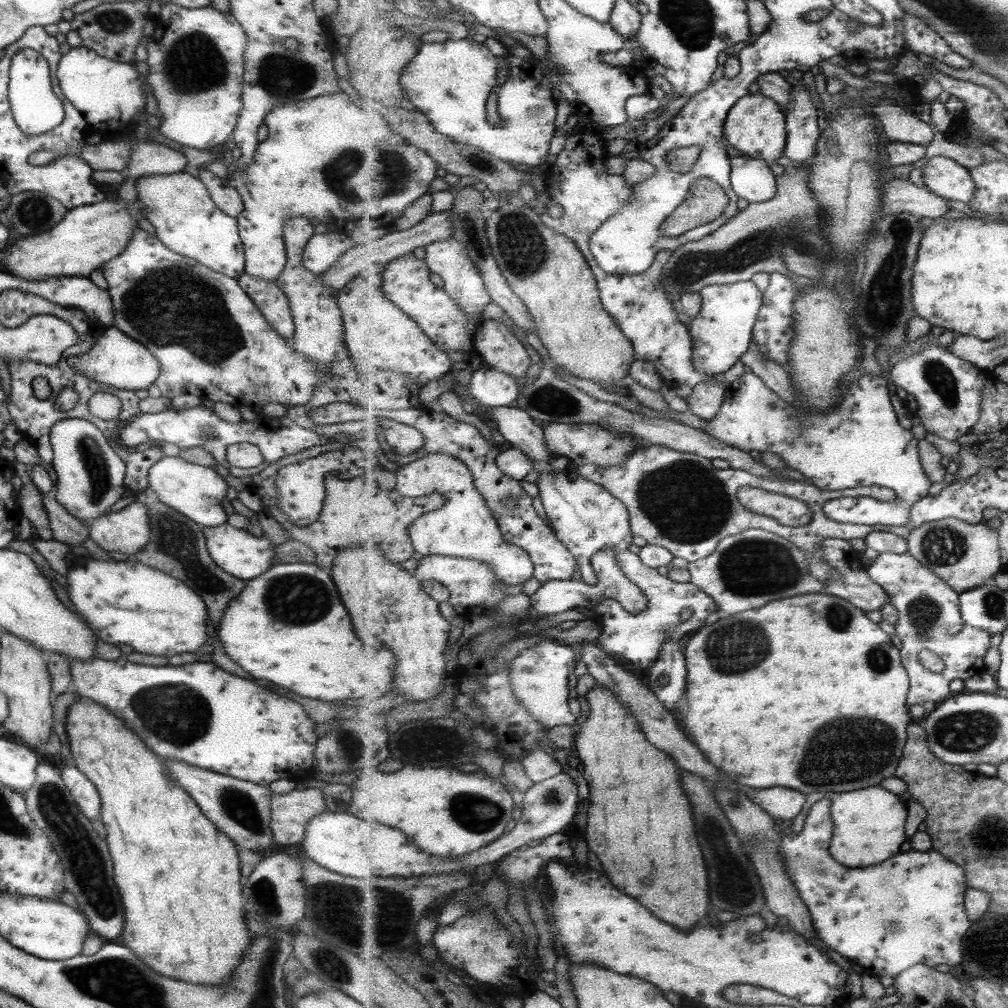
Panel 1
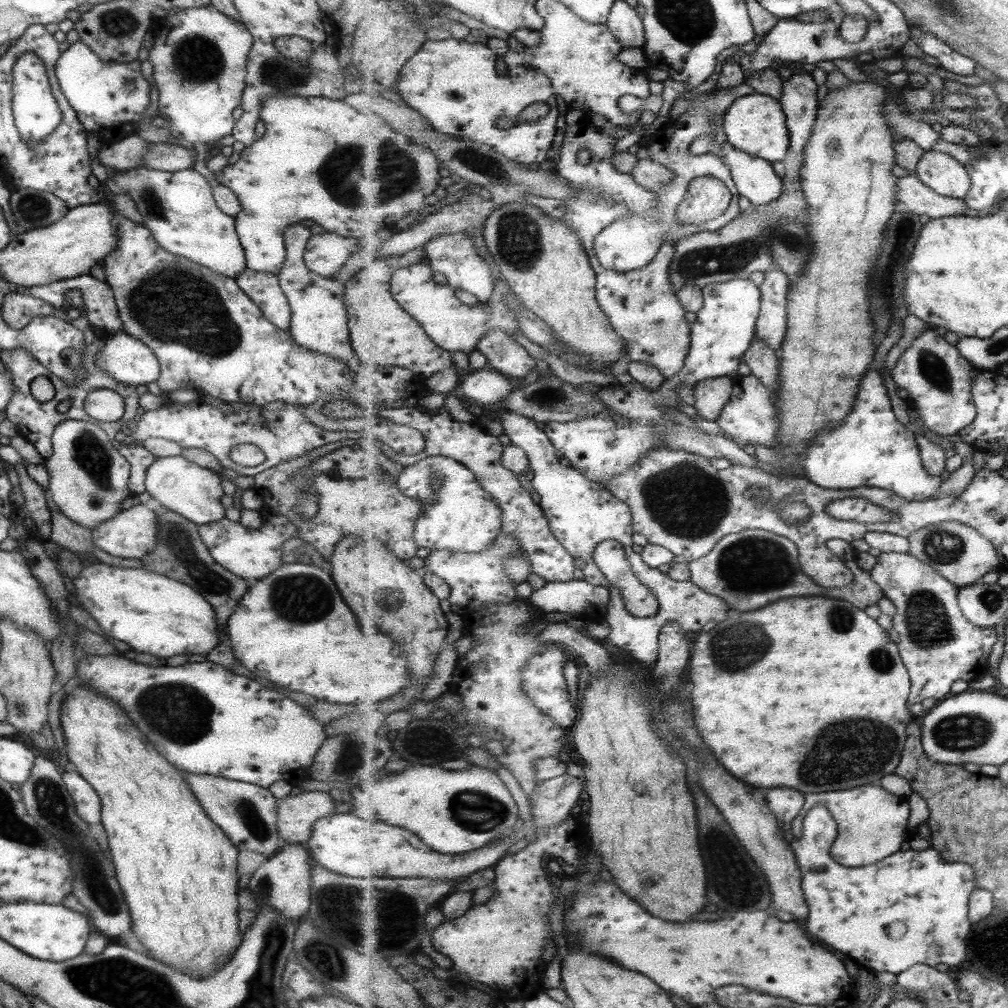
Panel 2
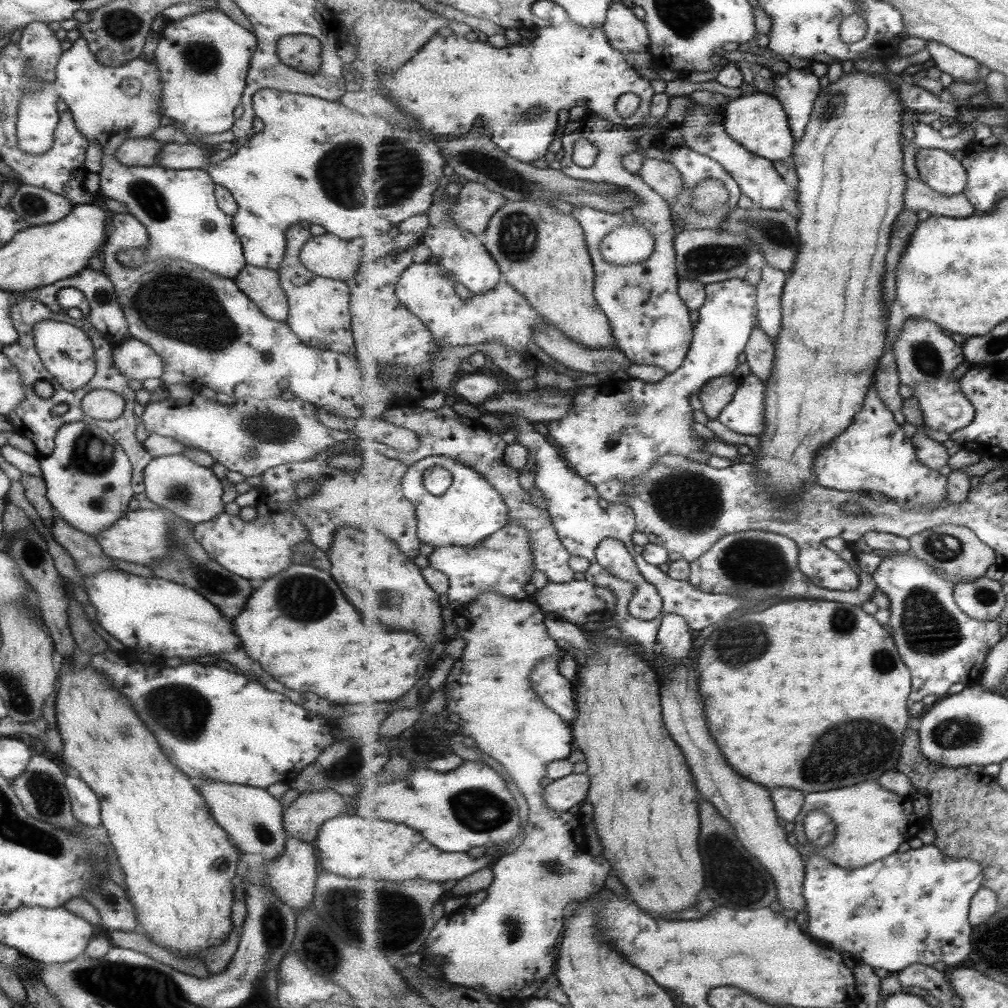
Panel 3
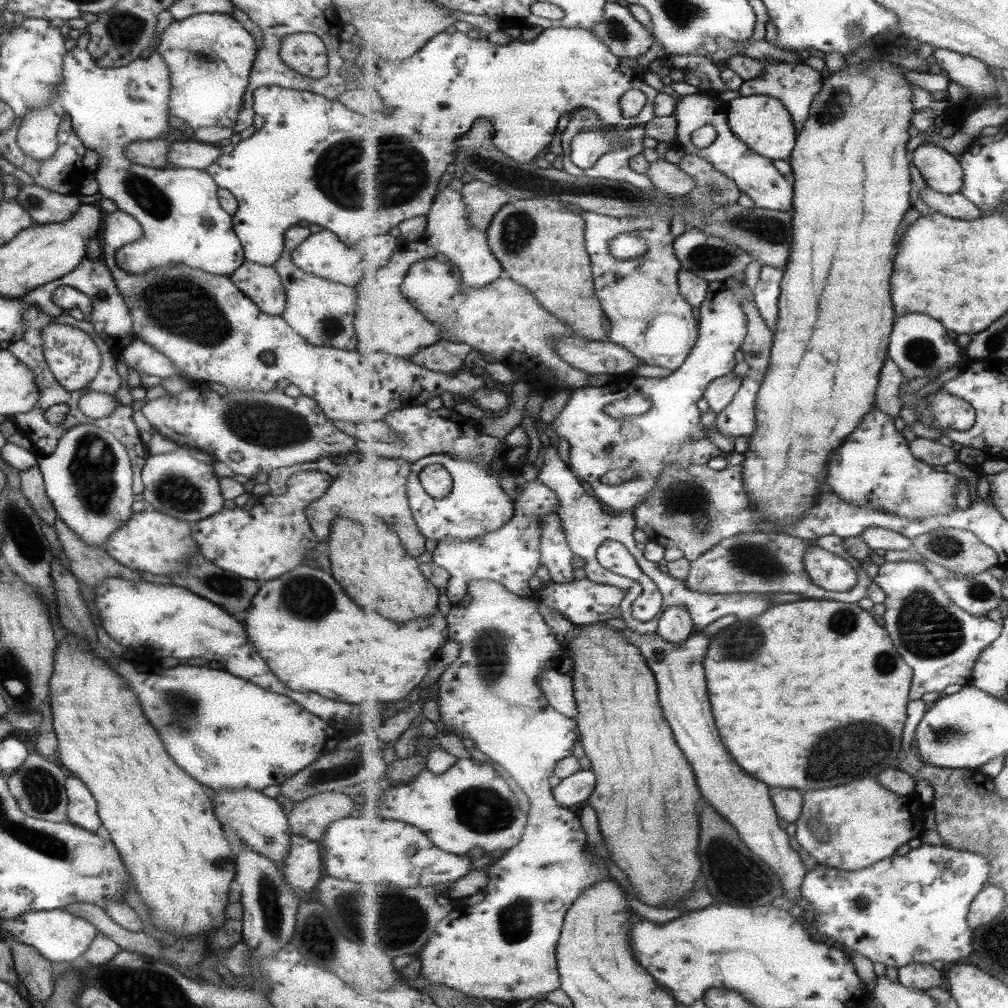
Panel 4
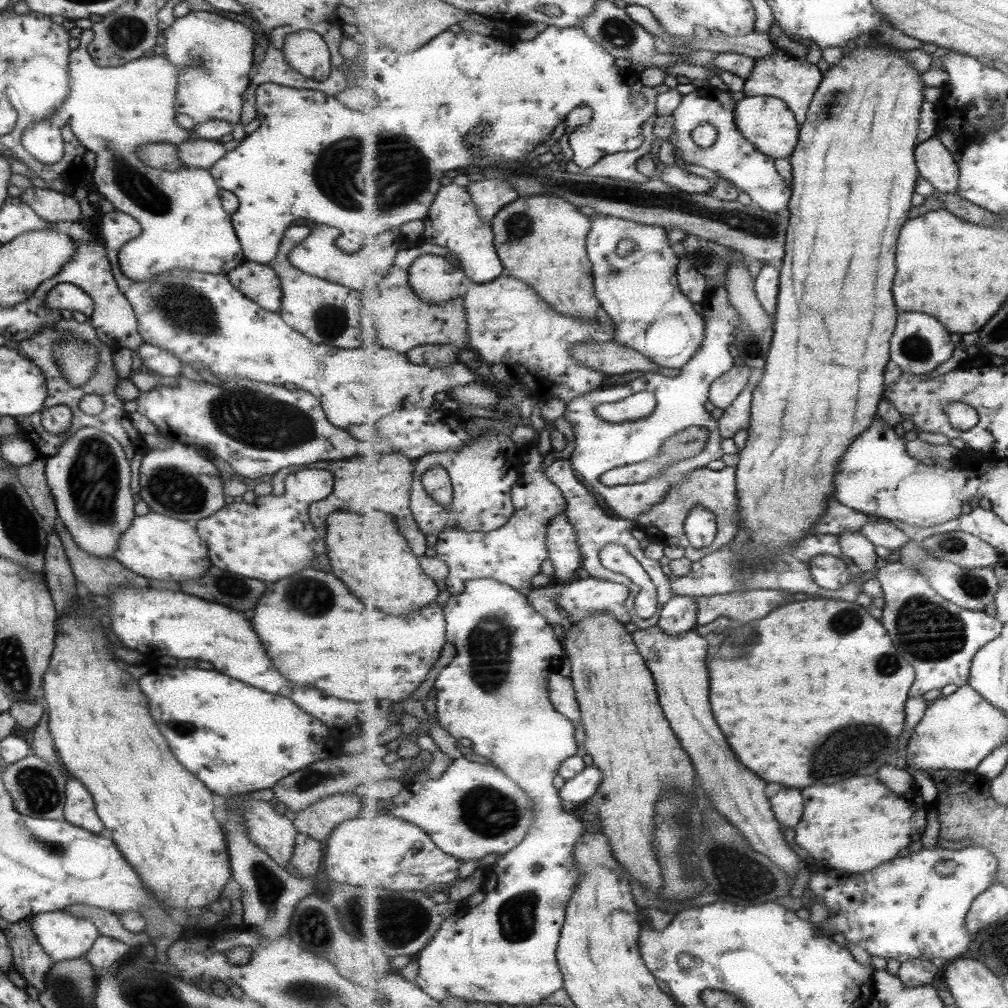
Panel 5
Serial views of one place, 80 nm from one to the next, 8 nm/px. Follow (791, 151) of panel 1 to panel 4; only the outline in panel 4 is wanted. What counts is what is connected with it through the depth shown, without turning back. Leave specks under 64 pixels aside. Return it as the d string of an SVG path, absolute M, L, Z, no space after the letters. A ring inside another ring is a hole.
M776 60L776 63L765 64L764 73L761 76L745 81L739 92L743 96L763 94L782 100L794 118L794 125L796 126L797 132L800 133L807 119L810 118L812 104L814 103L815 97L821 92L823 85L823 76L815 68L811 68L811 66L803 62L795 64Z

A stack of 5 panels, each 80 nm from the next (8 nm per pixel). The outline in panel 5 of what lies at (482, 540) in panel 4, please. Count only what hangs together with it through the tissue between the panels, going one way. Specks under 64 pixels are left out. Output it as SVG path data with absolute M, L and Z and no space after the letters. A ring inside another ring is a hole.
M533 444L518 457L521 476L512 490L515 512L505 526L489 532L467 532L451 527L438 536L435 549L437 557L447 563L450 572L445 580L449 593L463 594L466 583L478 578L499 580L524 595L533 590L533 578L541 574L541 564L549 559L550 522L568 507L561 489L546 476L547 471L543 468L545 454Z

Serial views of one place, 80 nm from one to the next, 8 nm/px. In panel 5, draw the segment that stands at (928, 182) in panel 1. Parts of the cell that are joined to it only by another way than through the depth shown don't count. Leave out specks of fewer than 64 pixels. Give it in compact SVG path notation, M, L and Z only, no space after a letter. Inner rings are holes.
M937 136L919 144L915 156L920 175L937 191L957 192L960 183L958 156L949 152Z

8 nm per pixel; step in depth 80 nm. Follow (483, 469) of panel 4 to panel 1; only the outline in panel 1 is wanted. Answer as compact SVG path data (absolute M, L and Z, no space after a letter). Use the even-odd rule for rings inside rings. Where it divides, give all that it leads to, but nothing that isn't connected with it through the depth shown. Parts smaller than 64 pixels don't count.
M442 452L428 454L411 464L400 465L389 482L403 496L425 496L438 492L446 498L446 503L440 509L426 512L410 526L410 537L418 553L423 556L442 554L483 561L505 584L511 586L522 585L525 580L534 577L530 555L514 547L503 536L494 512L475 486L472 470L462 460Z

